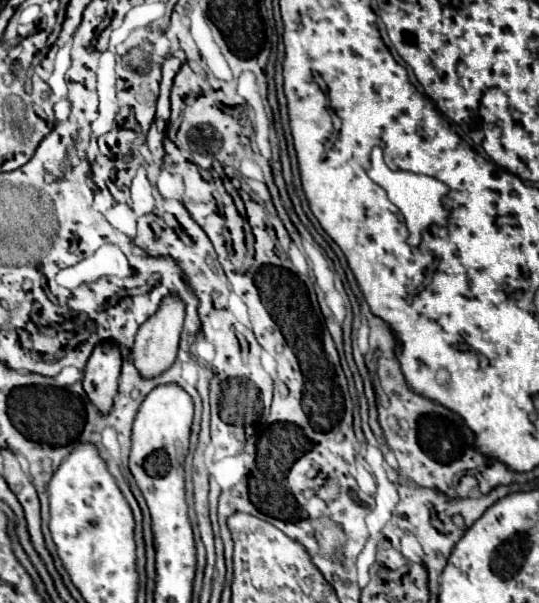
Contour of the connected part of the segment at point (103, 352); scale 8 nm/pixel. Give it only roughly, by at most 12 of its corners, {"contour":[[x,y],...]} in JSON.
{"contour":[[99,343],[83,371],[89,401],[107,415],[117,393],[121,353]]}

